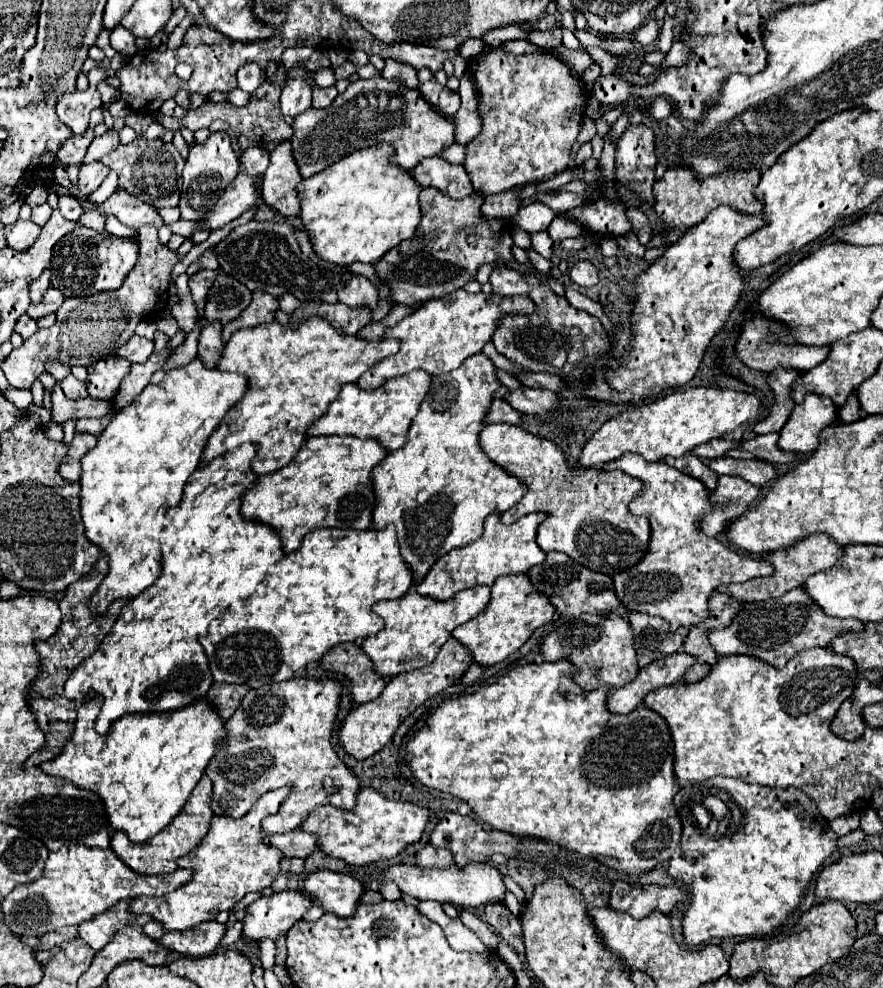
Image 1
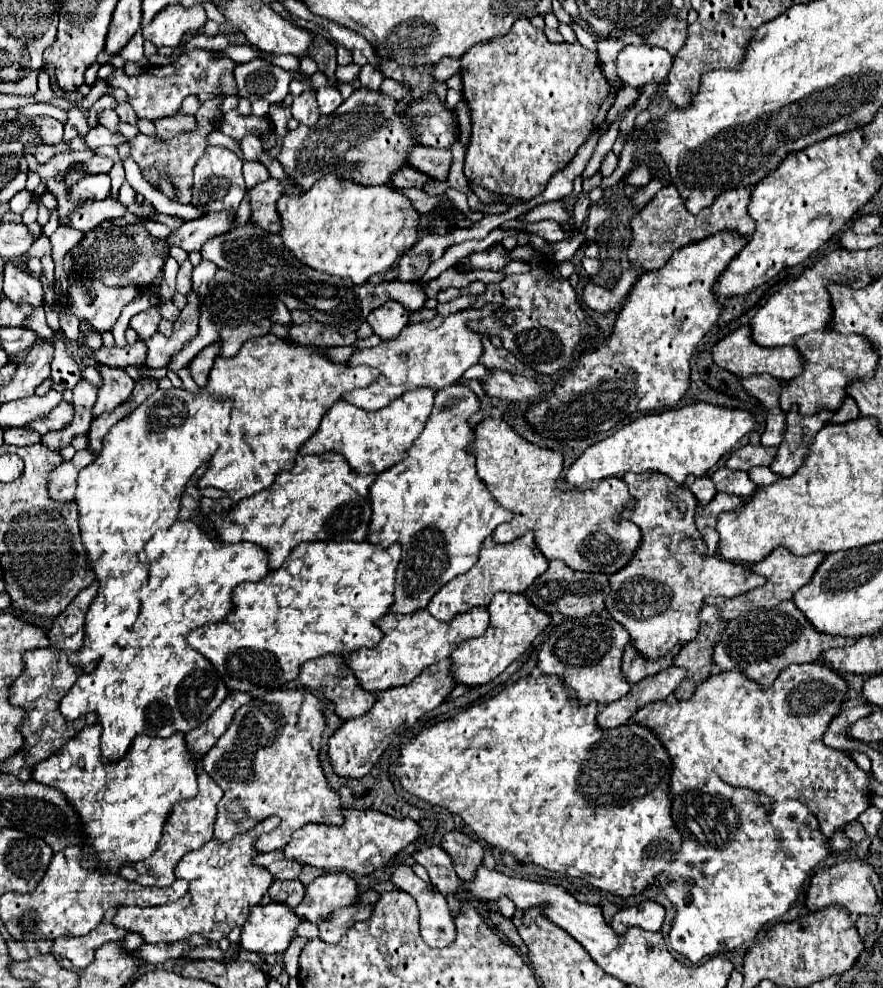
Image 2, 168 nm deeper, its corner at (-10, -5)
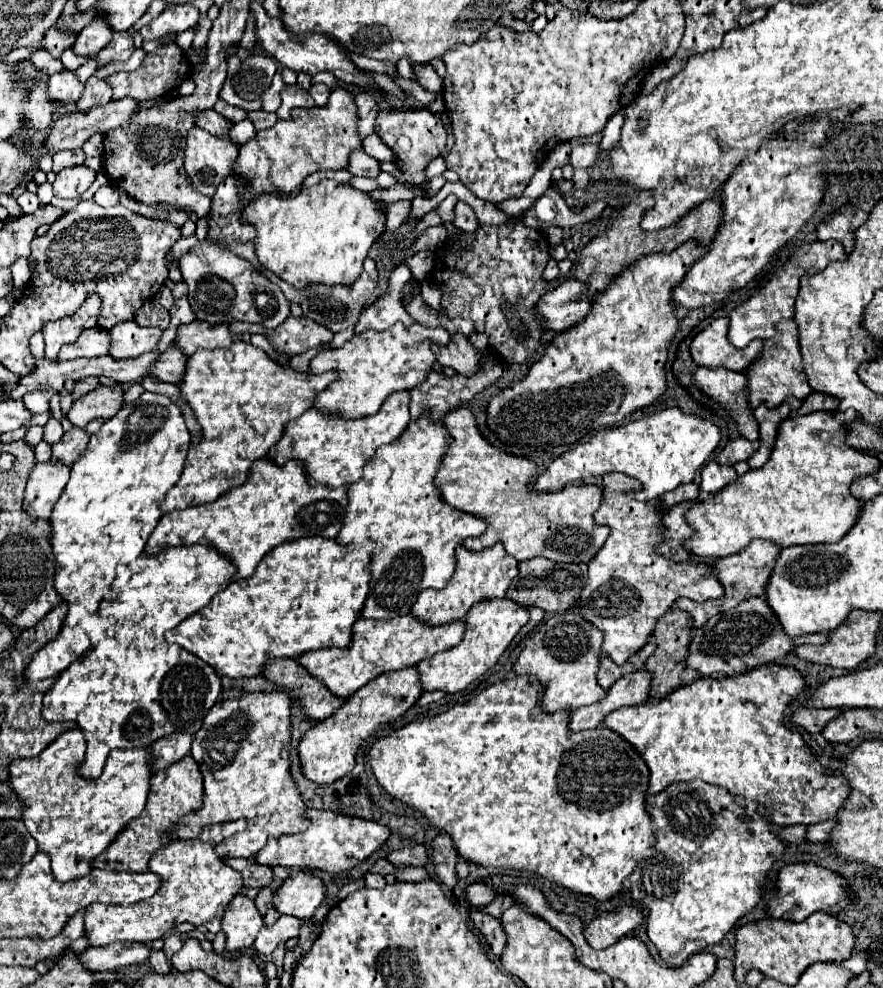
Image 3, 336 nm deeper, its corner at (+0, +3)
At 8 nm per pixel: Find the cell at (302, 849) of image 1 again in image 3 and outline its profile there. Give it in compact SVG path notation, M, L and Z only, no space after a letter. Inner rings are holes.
M254 857L252 859L226 859L226 863L234 869L238 869L240 873L244 873L244 887L266 887L272 881L272 867L268 865L260 865Z

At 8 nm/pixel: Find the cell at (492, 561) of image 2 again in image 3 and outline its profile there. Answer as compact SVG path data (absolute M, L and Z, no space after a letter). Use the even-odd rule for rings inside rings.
M502 543L486 547L484 551L470 551L464 545L460 545L456 549L456 557L458 557L456 571L448 581L448 585L442 589L422 591L412 607L412 613L428 625L442 625L454 619L464 619L474 603L484 599L504 597L512 579L518 575L518 561L514 561L514 557L506 553Z

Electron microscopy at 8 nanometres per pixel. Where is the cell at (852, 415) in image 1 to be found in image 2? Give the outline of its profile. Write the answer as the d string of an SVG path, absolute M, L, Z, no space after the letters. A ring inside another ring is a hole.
M846 397L842 407L832 415L832 423L846 423L846 421L852 421L852 419L858 419L858 417L860 417L860 409L858 409L856 401Z

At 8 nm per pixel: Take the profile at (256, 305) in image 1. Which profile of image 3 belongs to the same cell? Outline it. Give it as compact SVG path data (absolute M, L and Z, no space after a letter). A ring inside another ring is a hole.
M196 319L188 325L180 325L176 343L186 355L192 355L200 347L204 349L224 347L226 349L232 343L232 333L228 325L210 325L206 321Z

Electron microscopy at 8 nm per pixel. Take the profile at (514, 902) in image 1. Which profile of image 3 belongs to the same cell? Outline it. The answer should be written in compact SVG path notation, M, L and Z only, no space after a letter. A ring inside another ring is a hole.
M472 883L472 885L466 889L466 895L468 895L470 905L476 905L476 907L486 907L486 905L490 905L492 899L496 897L496 893L494 893L486 883Z

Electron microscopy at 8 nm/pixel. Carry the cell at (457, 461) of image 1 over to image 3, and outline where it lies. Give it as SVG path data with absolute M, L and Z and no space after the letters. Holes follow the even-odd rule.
M424 411L416 421L410 421L406 433L396 441L380 445L362 479L348 487L346 521L336 541L342 545L364 537L376 541L370 563L370 593L360 613L368 619L390 619L408 613L424 589L442 589L456 569L456 547L466 537L482 535L486 529L482 517L450 509L434 485L448 445L446 425L436 423L430 411Z

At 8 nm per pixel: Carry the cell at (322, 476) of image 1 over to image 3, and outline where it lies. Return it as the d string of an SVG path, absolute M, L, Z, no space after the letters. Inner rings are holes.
M258 459L246 485L230 489L230 493L224 493L218 501L166 513L150 535L146 551L158 553L166 545L214 545L218 551L226 553L226 557L236 561L236 579L244 579L254 573L260 559L270 549L284 541L312 535L336 539L348 507L346 491L346 485L338 489L330 489L330 485L322 483L310 485L306 465L298 459L290 459L286 465Z

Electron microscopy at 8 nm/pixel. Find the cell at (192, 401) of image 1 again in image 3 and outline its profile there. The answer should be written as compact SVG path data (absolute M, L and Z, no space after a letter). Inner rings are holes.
M144 391L134 403L124 405L114 417L104 421L104 425L90 437L90 443L82 453L82 457L78 457L78 461L72 463L70 481L64 487L50 517L52 547L56 553L54 587L68 603L68 615L64 619L60 635L54 641L50 641L46 647L42 647L38 653L34 653L26 669L28 681L36 683L40 679L62 673L72 661L76 661L80 655L84 655L90 649L90 637L86 633L86 627L90 623L82 623L82 621L96 617L100 603L104 599L104 591L98 591L94 583L106 581L108 585L112 585L112 579L116 577L114 571L144 551L146 541L154 531L154 525L158 523L158 517L162 517L160 501L166 497L166 491L180 479L190 439L192 435L184 423L184 415L180 407L166 395Z

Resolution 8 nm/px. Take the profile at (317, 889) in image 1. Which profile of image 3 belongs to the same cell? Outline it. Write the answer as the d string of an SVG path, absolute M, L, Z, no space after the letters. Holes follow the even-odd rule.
M294 871L276 891L274 905L284 915L310 919L326 899L326 891L326 883L318 875L308 871Z

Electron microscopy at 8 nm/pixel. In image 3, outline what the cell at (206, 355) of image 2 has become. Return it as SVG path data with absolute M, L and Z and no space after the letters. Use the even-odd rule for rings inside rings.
M170 347L166 349L158 361L152 365L150 373L156 375L158 379L162 381L168 381L168 383L180 383L184 379L184 369L186 369L186 361L188 361L188 355L182 353L178 347Z

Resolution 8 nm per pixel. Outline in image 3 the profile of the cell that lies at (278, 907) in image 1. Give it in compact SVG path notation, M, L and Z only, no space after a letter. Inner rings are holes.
M236 895L222 917L222 931L226 933L226 949L252 947L258 931L264 927L264 917L254 901L246 895Z

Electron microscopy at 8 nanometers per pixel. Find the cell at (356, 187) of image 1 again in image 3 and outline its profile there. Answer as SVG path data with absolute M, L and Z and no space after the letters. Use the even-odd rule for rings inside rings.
M322 179L310 189L302 189L296 197L278 197L262 193L244 209L244 221L254 221L258 229L256 257L264 267L274 271L278 277L290 285L310 285L310 283L354 283L362 273L362 263L368 257L370 247L386 231L386 211L382 201L374 201L370 193L358 191L352 185L334 185L328 179Z

